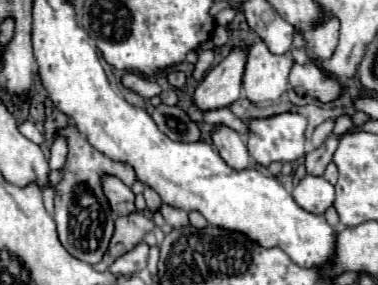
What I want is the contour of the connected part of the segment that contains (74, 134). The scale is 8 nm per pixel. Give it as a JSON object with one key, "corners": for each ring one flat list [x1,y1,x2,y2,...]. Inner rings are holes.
{"corners":[[69,124,67,128,59,130,61,136,67,136,69,140,69,156,63,166,63,180,55,188,55,224,57,224,57,234,65,250,79,258,81,262,87,264,97,264,101,262,103,254,107,252,111,234,113,234,113,218,111,218,111,208,109,202,101,190,101,176,103,174,113,174,119,176,125,184,135,182,135,172,131,166,123,162,115,162,95,150,81,134,79,130]]}

